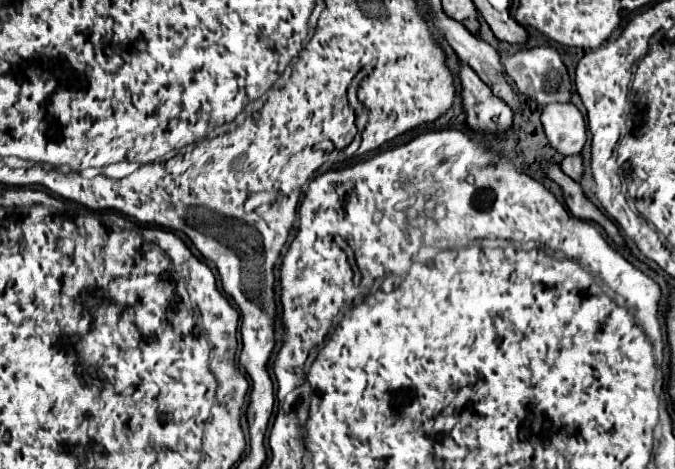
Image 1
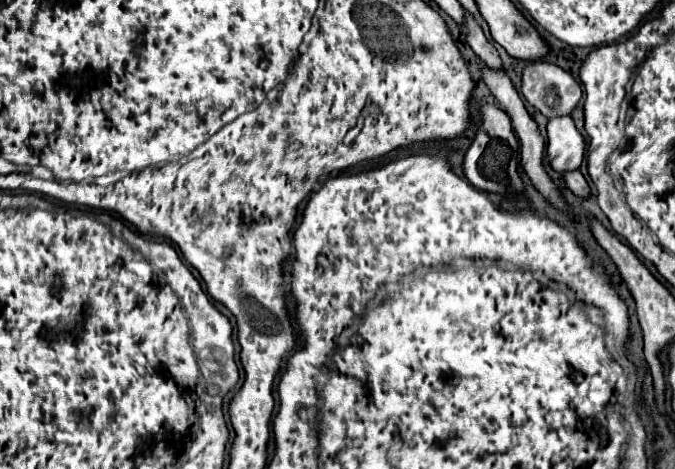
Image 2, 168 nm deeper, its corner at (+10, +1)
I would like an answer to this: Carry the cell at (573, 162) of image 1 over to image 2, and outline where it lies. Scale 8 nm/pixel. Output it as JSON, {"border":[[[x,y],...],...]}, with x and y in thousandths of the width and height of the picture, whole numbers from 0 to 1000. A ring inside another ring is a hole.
{"border":[[[841,365],[841,369],[836,369],[836,373],[833,373],[833,382],[839,386],[841,403],[844,403],[850,416],[871,420],[874,399],[871,399],[871,390],[868,390],[868,382],[865,382],[865,373],[862,373],[859,365]]]}

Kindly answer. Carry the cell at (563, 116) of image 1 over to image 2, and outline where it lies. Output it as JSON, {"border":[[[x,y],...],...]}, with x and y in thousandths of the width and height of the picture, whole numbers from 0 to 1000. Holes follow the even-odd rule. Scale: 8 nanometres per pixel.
{"border":[[[839,245],[812,254],[809,284],[812,284],[809,326],[818,360],[824,360],[827,369],[856,360],[865,339],[868,305],[865,292],[856,284],[847,249]]]}

